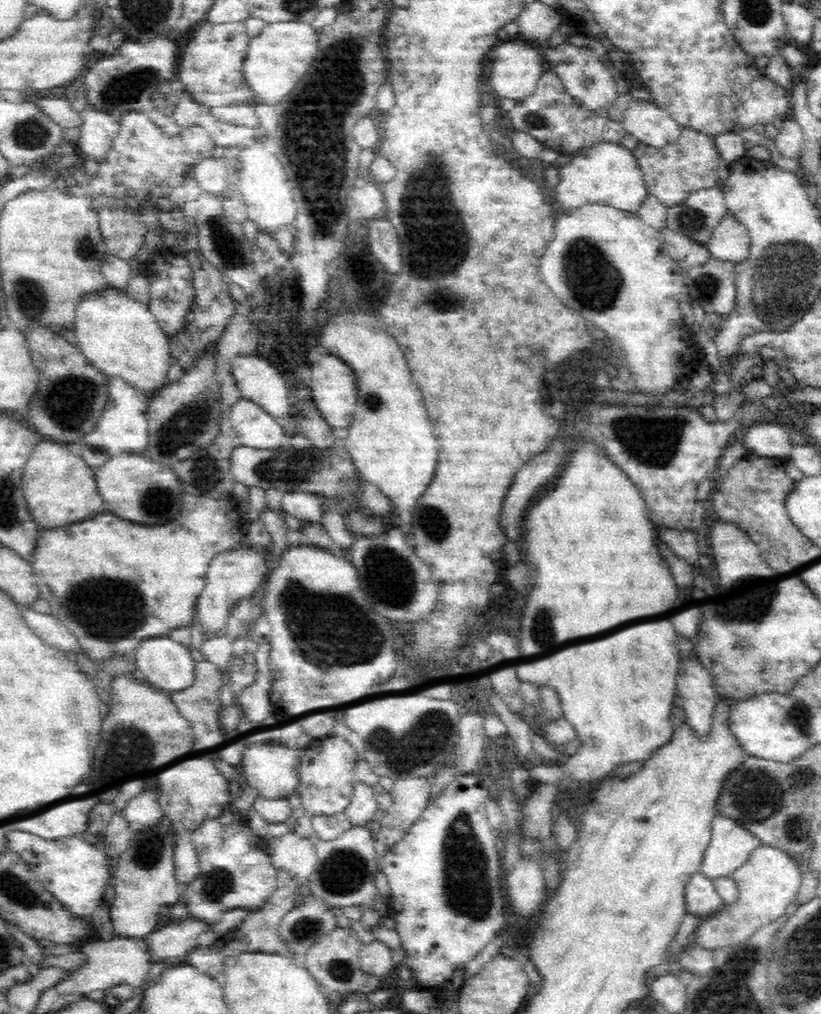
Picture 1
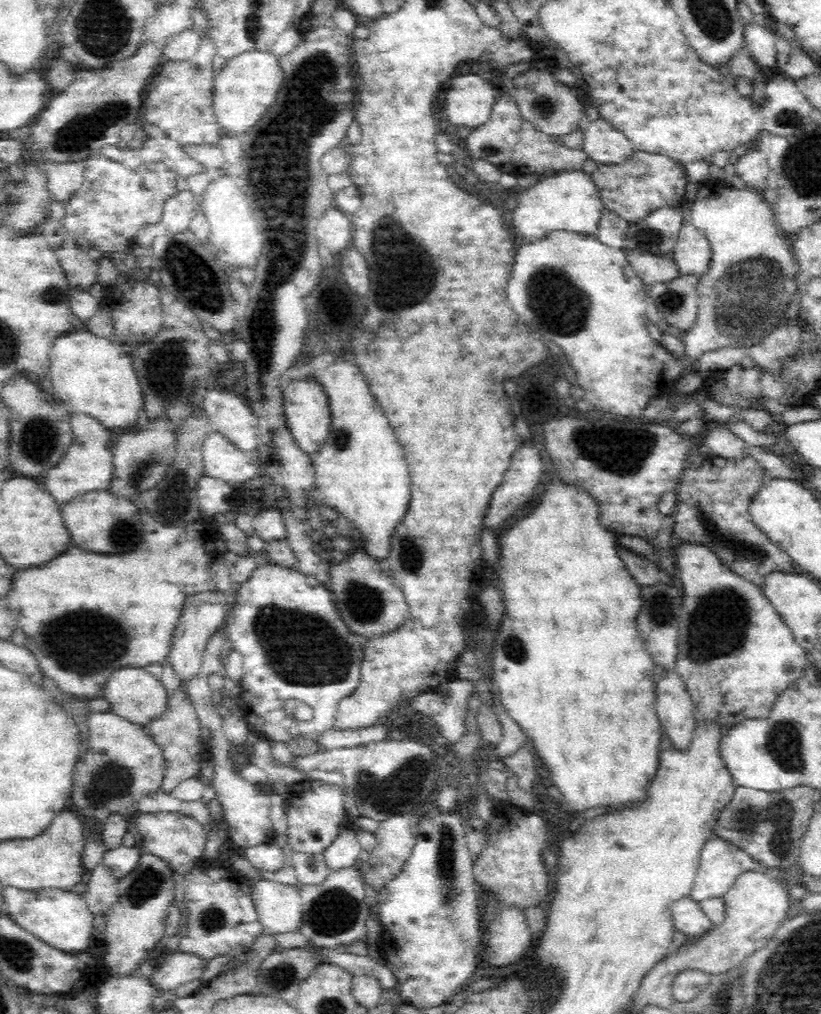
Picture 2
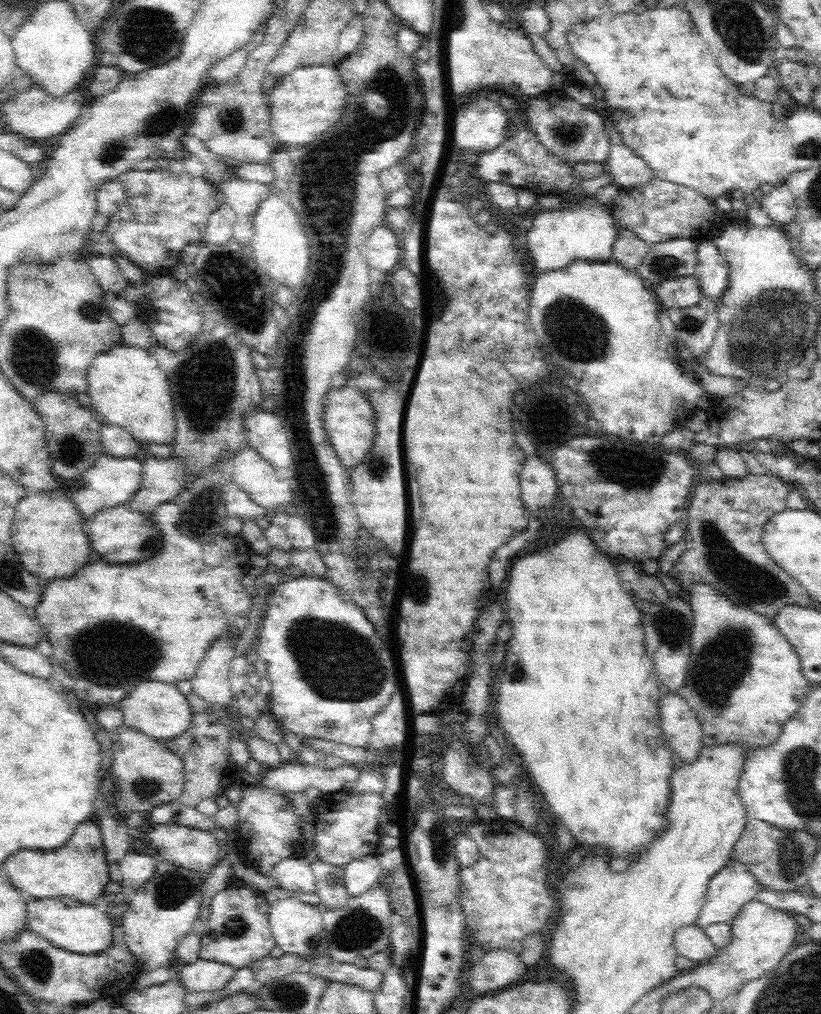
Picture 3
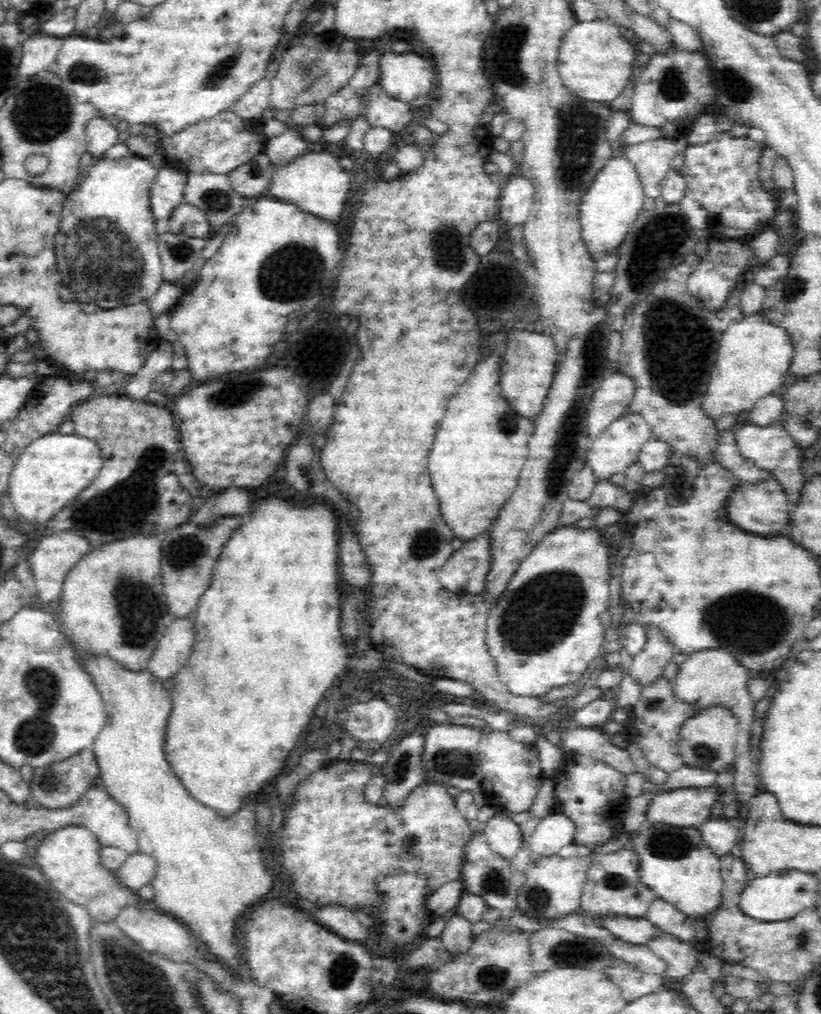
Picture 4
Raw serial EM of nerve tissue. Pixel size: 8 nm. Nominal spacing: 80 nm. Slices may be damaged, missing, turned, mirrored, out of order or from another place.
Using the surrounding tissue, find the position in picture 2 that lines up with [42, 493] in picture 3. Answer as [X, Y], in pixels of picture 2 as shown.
[12, 485]

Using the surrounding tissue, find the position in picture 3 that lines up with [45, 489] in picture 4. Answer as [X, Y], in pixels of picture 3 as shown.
[816, 566]

